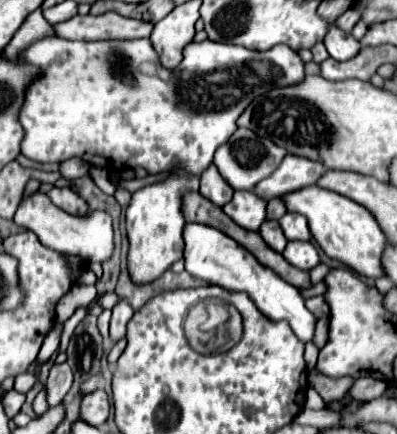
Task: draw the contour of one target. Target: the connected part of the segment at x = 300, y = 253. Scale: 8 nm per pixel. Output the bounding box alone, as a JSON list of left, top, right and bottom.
[282,242,320,270]

